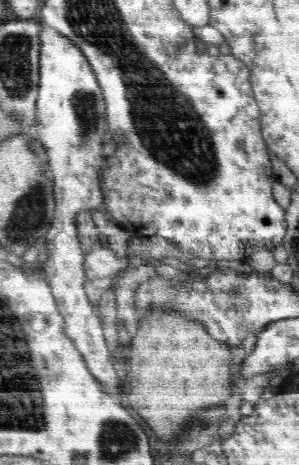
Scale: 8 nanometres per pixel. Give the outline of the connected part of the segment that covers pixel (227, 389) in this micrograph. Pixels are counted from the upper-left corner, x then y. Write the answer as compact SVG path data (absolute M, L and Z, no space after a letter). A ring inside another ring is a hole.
M152 309L138 321L138 331L134 336L130 354L128 354L130 388L126 398L132 407L152 428L160 442L168 442L172 434L184 428L188 418L204 408L218 407L222 400L228 400L233 394L230 379L233 366L231 347L224 342L215 340L206 328L196 319L190 319L176 311L156 311Z

